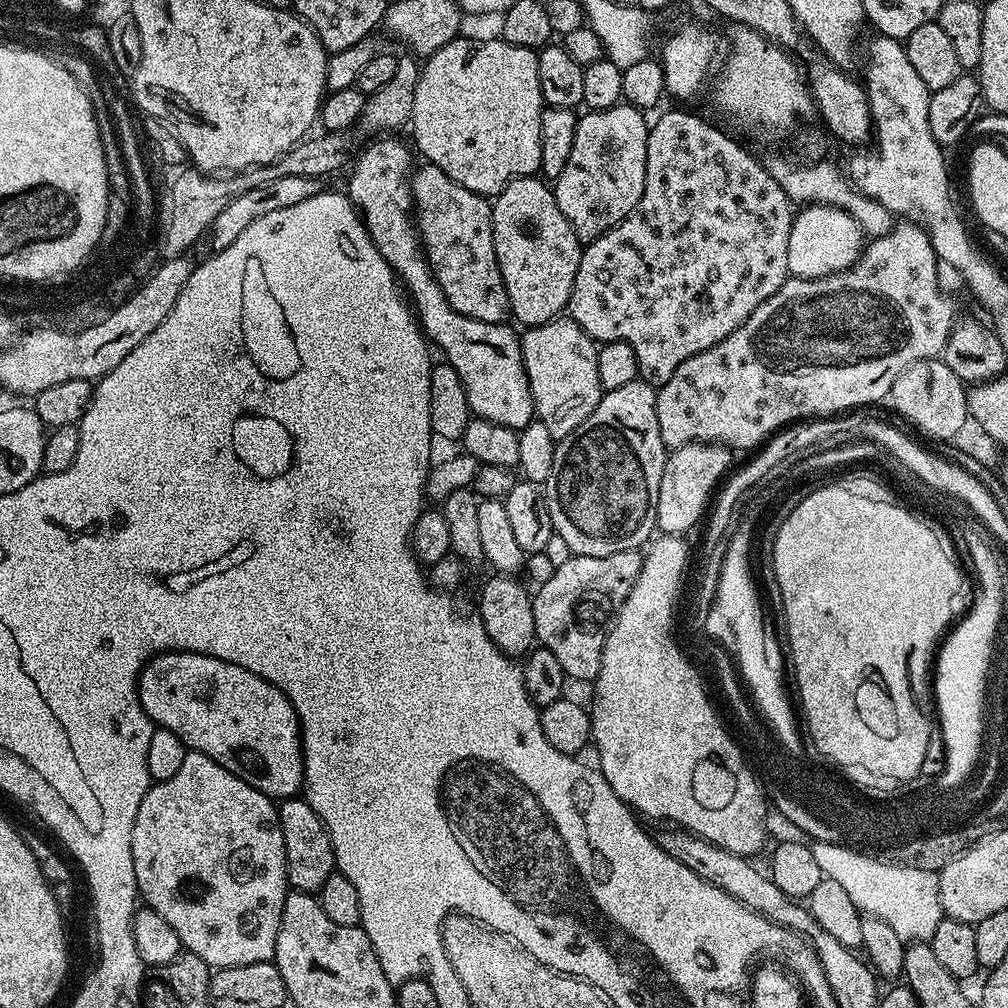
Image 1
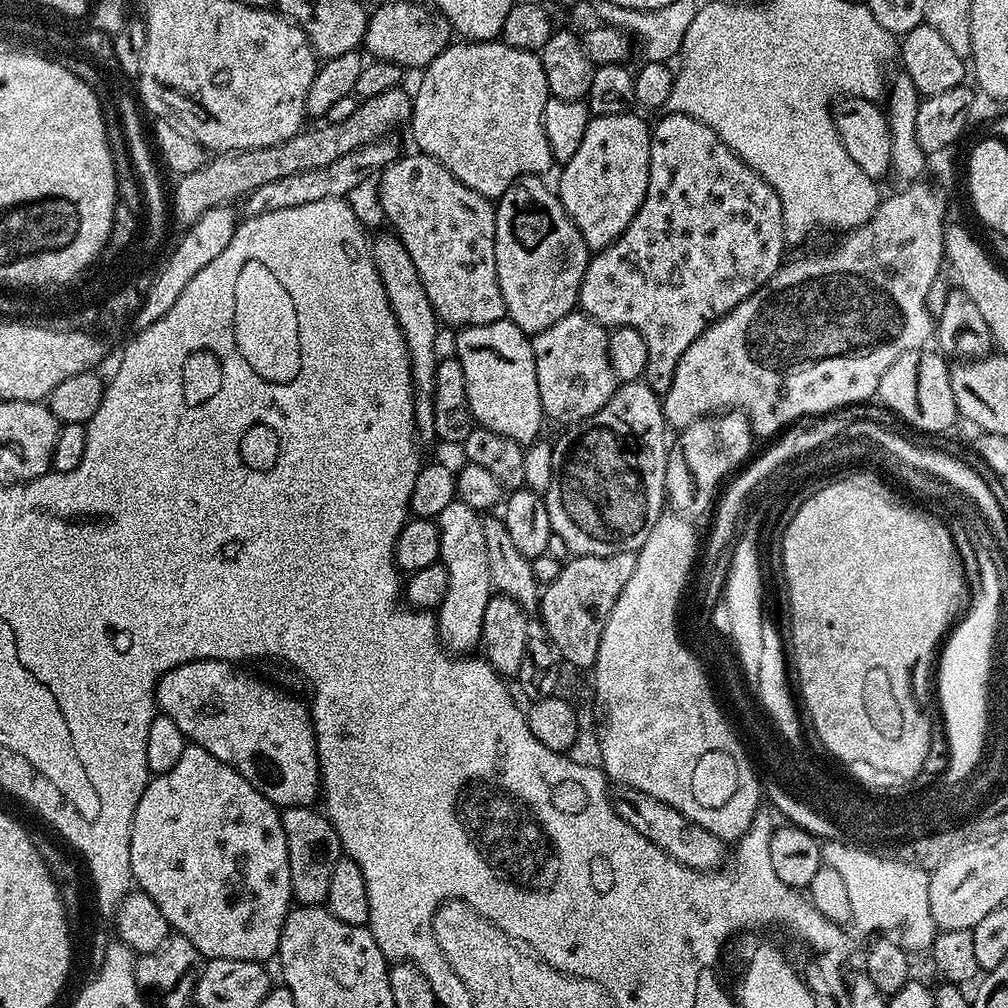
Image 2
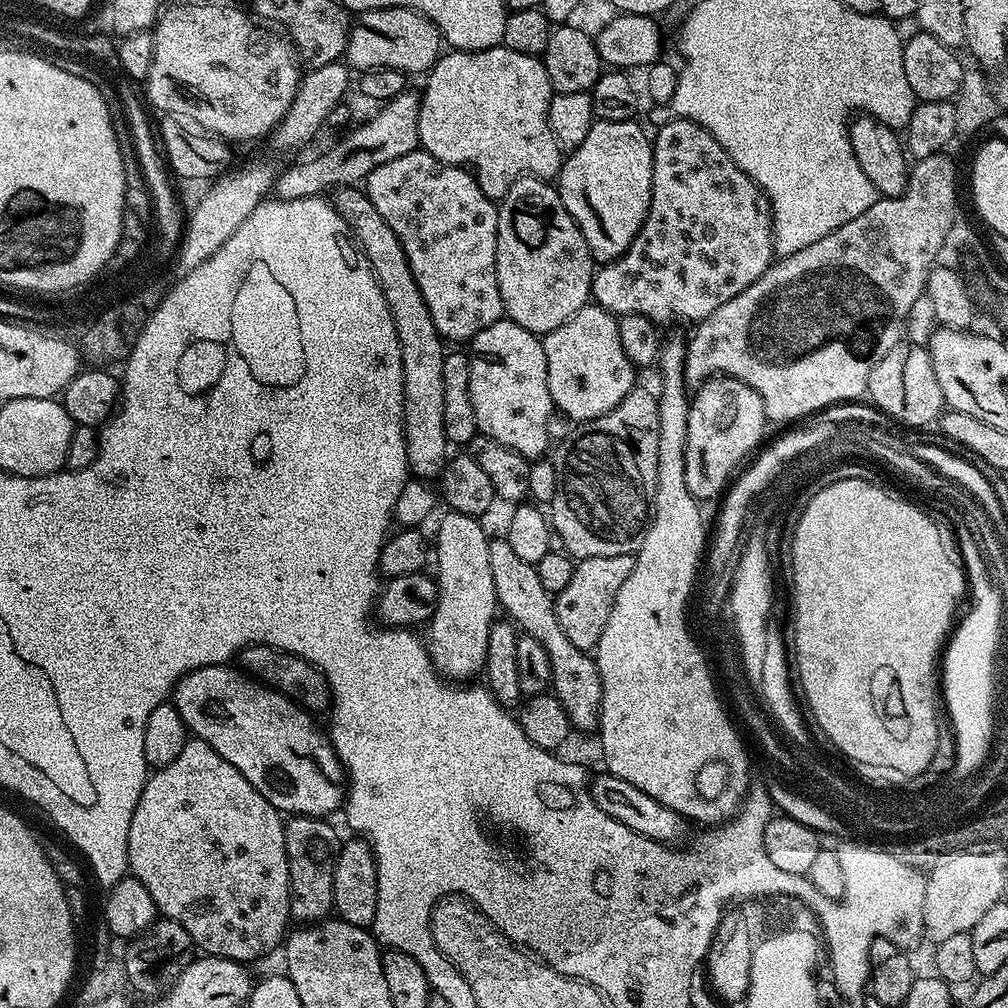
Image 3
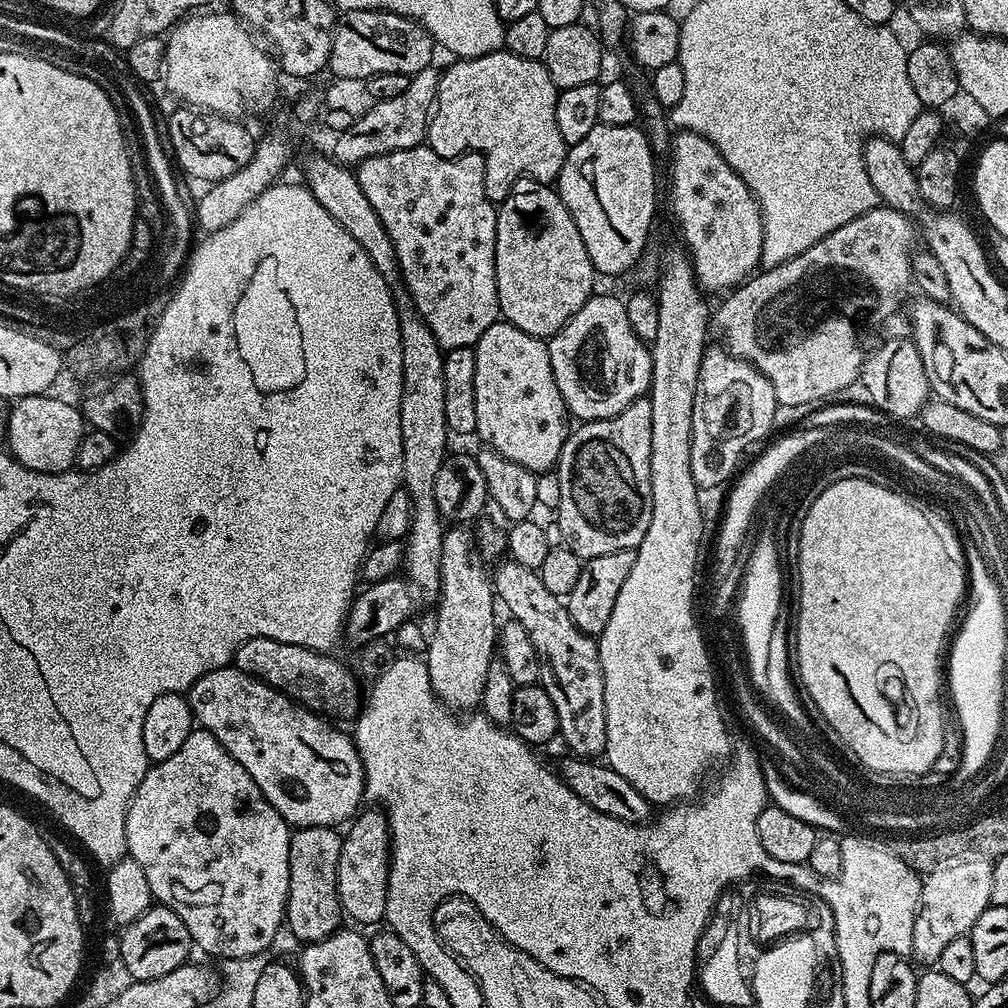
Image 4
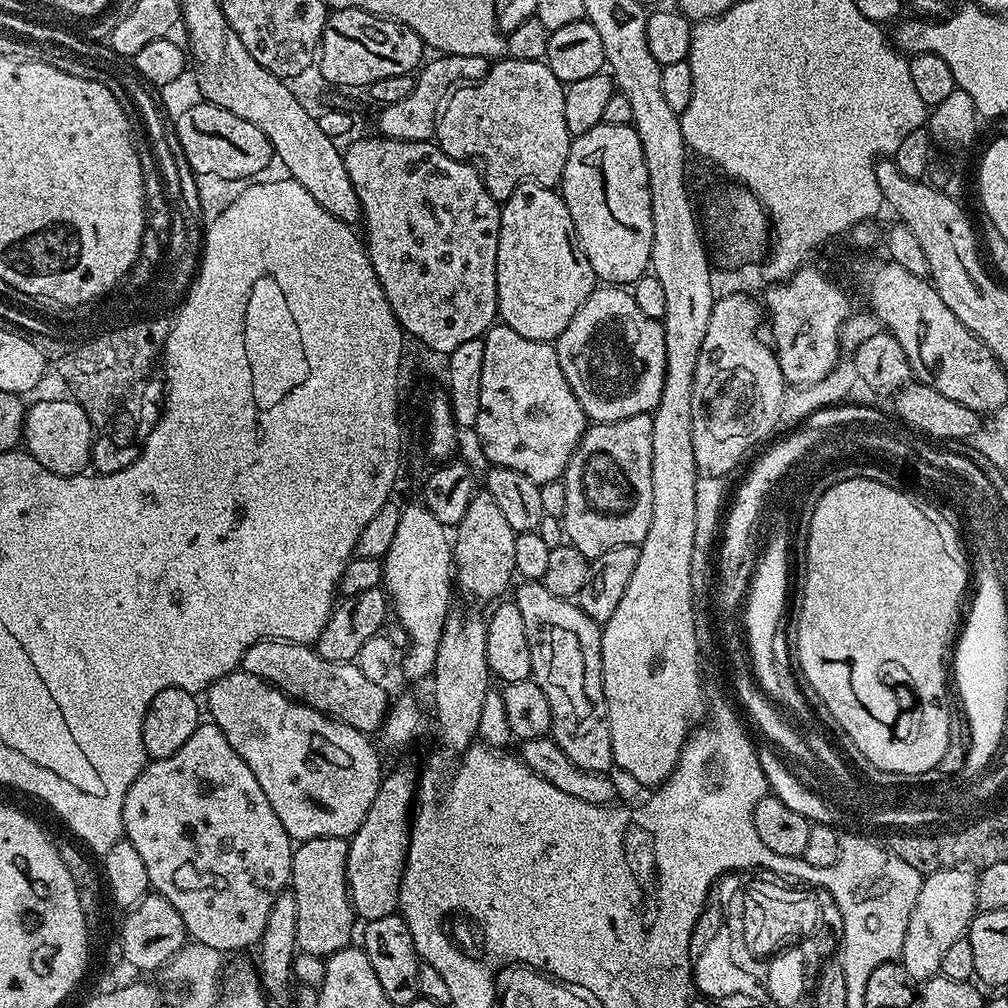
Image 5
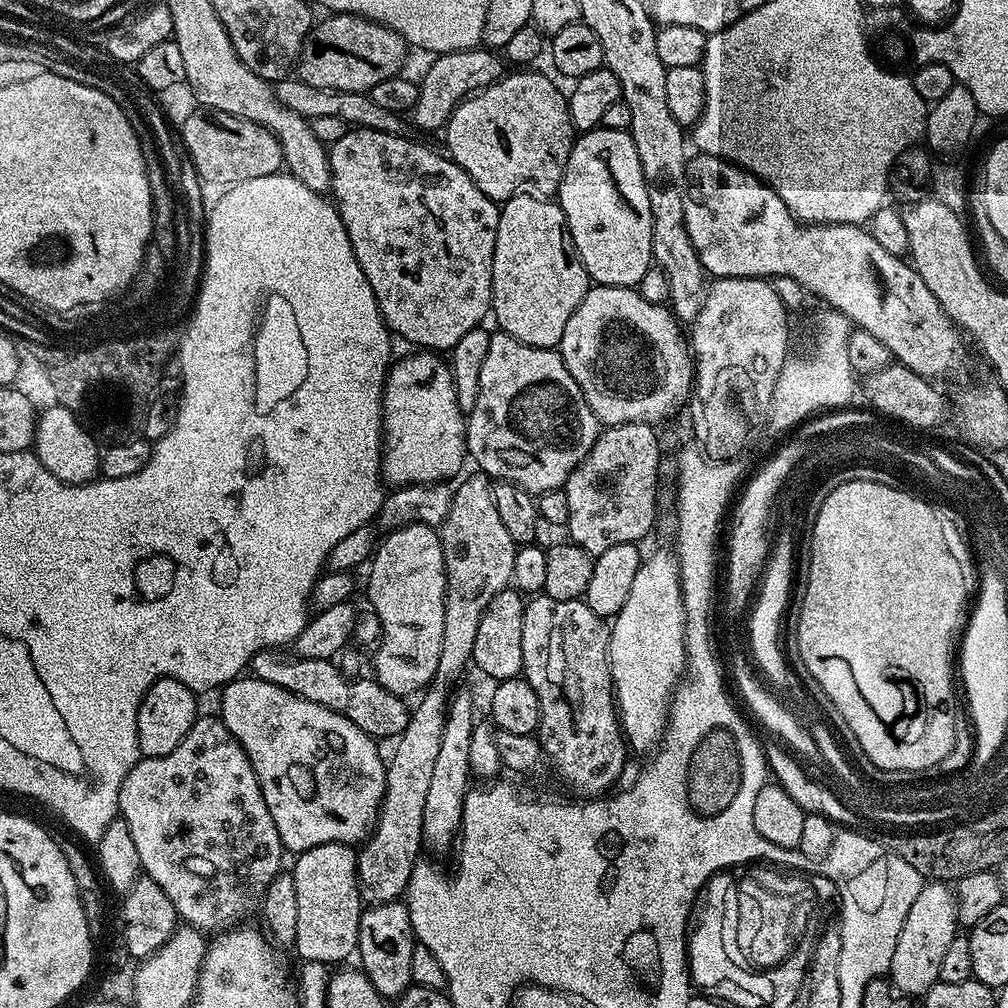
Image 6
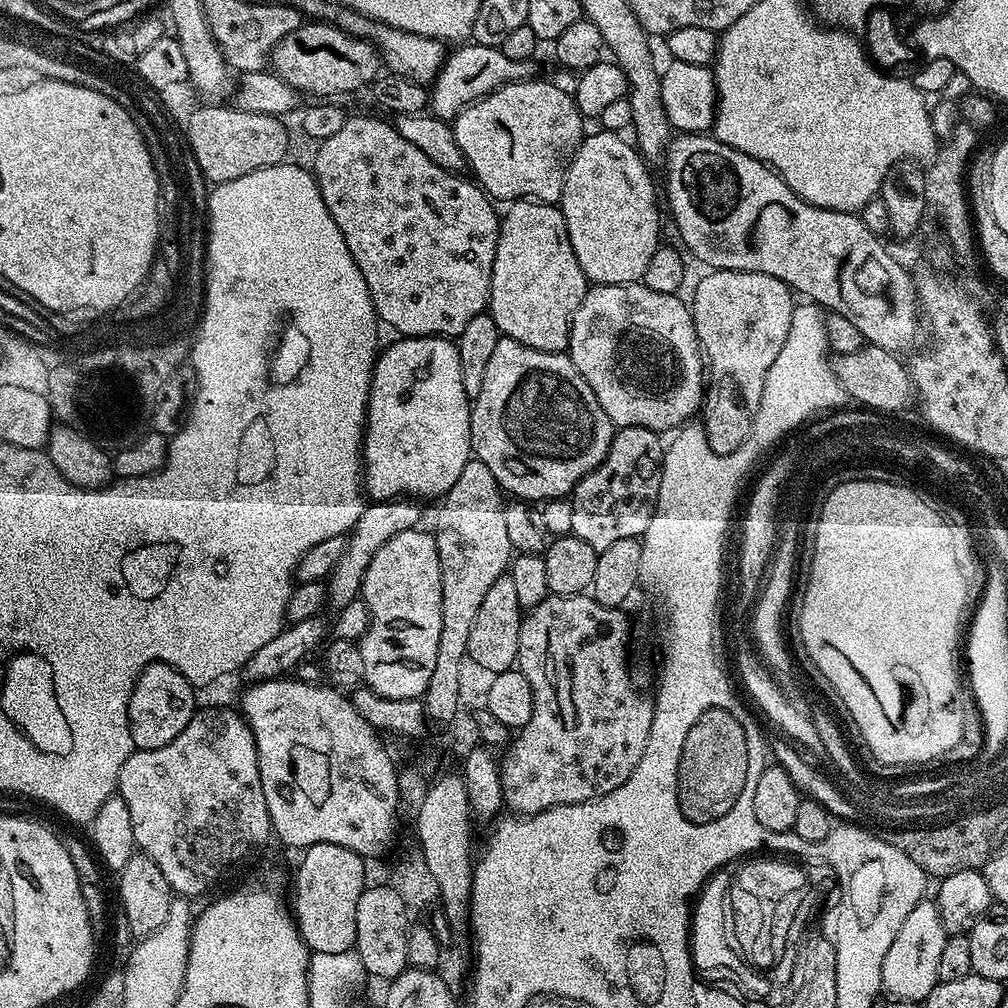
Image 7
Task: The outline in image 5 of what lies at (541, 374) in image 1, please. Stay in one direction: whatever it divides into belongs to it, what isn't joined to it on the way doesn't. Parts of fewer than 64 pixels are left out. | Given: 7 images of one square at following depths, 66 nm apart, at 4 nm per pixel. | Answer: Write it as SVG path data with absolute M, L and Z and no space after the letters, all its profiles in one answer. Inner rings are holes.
M627 287L593 288L554 343L562 374L566 374L566 382L589 421L613 424L655 409L666 370L664 326L638 310L638 302Z

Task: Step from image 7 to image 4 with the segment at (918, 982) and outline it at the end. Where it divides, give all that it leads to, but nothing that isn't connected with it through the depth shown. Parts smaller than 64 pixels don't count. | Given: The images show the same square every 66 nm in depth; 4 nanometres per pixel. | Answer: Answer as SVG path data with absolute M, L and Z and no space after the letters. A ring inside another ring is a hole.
M964 858L959 862L951 862L944 867L936 868L923 877L920 886L920 909L916 911L914 922L914 942L911 951L913 957L917 956L918 959L925 960L928 963L925 965L935 965L942 950L953 938L971 933L974 922L978 922L978 918L992 904L990 898L992 866L993 861L988 858Z

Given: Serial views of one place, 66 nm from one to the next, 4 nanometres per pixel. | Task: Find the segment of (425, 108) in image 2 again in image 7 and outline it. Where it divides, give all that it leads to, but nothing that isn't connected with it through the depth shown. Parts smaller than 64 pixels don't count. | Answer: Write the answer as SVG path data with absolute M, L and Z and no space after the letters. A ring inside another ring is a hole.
M540 79L504 84L497 92L475 100L468 108L461 108L460 115L451 125L467 167L473 172L471 175L475 183L479 184L493 201L515 202L521 198L541 202L559 201L564 189L564 175L568 173L568 164L586 135L586 120L578 110L573 93L563 92L558 85Z

